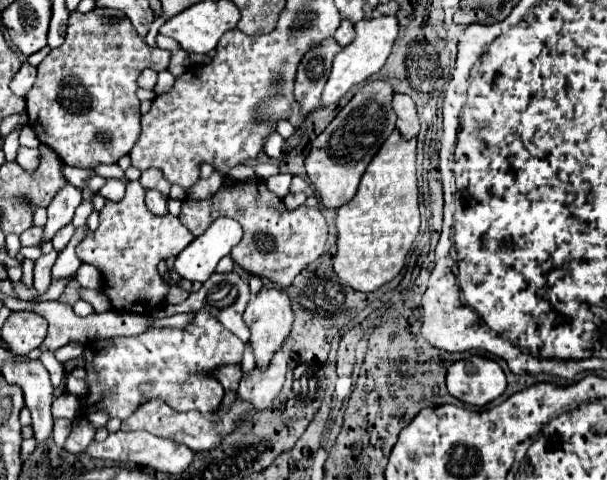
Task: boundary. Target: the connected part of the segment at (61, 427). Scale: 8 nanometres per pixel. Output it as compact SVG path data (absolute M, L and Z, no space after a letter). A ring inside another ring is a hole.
M65 419L55 421L55 425L53 425L53 435L51 435L51 437L53 437L53 441L55 441L57 447L63 447L63 445L65 445L69 433L71 433L71 421L65 421Z

